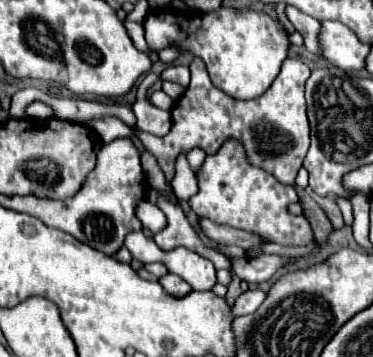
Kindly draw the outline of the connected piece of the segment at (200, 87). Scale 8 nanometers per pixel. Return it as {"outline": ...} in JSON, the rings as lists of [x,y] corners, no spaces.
{"outline":[[[193,58],[189,70],[191,70],[191,84],[185,90],[185,94],[177,100],[171,112],[173,116],[171,132],[163,138],[137,132],[137,138],[143,142],[143,146],[157,156],[167,180],[171,182],[175,174],[173,164],[179,152],[189,152],[191,148],[199,146],[207,154],[215,154],[225,140],[233,138],[243,144],[247,160],[253,166],[259,166],[281,184],[293,186],[295,176],[309,150],[309,120],[303,94],[305,82],[311,74],[309,66],[303,60],[287,58],[273,86],[263,96],[253,100],[235,100],[217,86],[213,86],[205,62],[201,58]]]}

